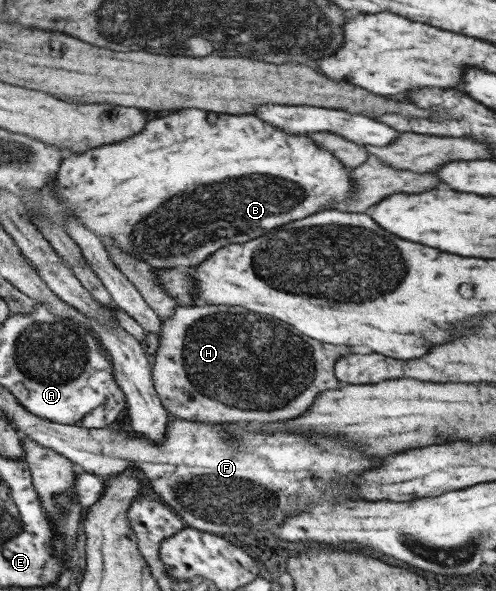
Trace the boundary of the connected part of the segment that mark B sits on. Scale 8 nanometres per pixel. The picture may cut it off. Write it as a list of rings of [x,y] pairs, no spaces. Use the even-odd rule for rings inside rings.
[[[197,108],[180,109],[164,117],[152,119],[146,123],[145,128],[130,138],[106,144],[101,147],[91,148],[82,153],[72,153],[66,156],[59,166],[58,177],[52,185],[44,186],[38,191],[38,197],[32,203],[25,203],[26,214],[31,223],[36,227],[36,220],[42,220],[47,225],[58,226],[65,230],[66,218],[70,214],[76,214],[78,222],[90,228],[98,238],[102,236],[112,236],[116,240],[116,246],[122,248],[124,253],[136,257],[141,262],[148,264],[154,269],[170,269],[177,267],[190,267],[201,264],[202,260],[207,260],[212,252],[229,244],[245,243],[249,240],[258,238],[266,234],[269,230],[281,227],[283,224],[290,223],[296,219],[300,220],[306,216],[312,215],[329,206],[329,203],[339,204],[345,202],[346,197],[352,193],[352,178],[350,178],[350,169],[326,148],[318,146],[312,142],[310,135],[294,136],[286,134],[279,129],[273,128],[270,124],[262,122],[258,116],[253,114],[231,115],[230,113],[218,114],[217,112],[208,112]]]

